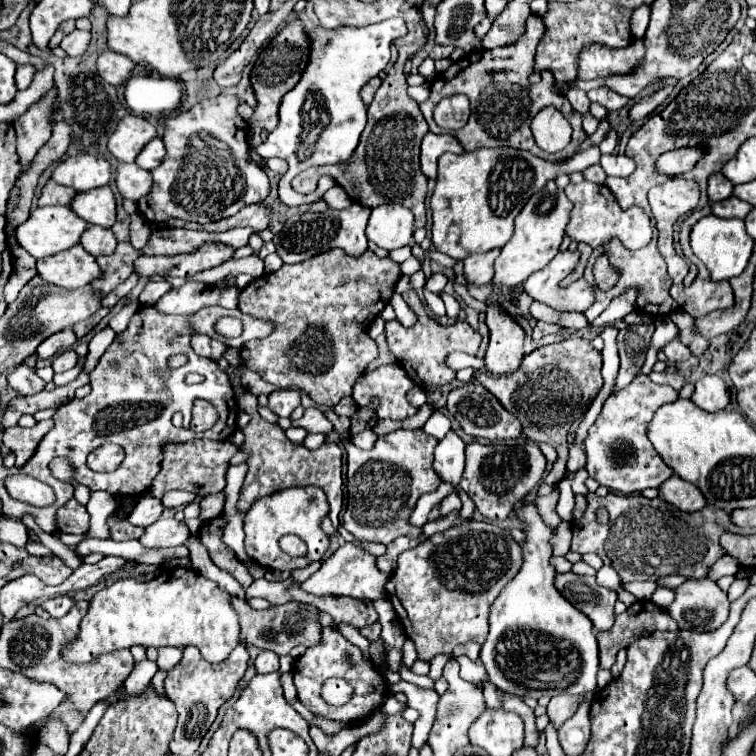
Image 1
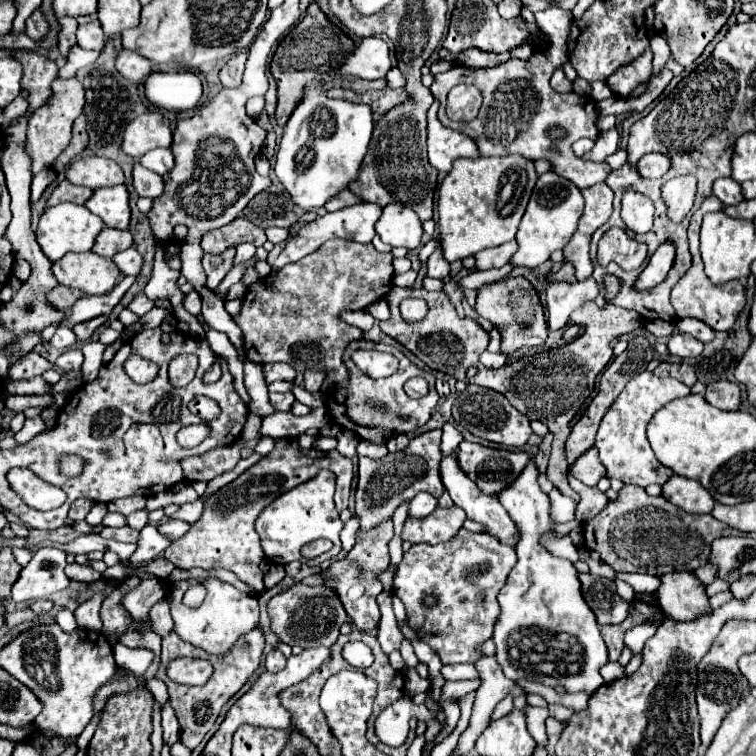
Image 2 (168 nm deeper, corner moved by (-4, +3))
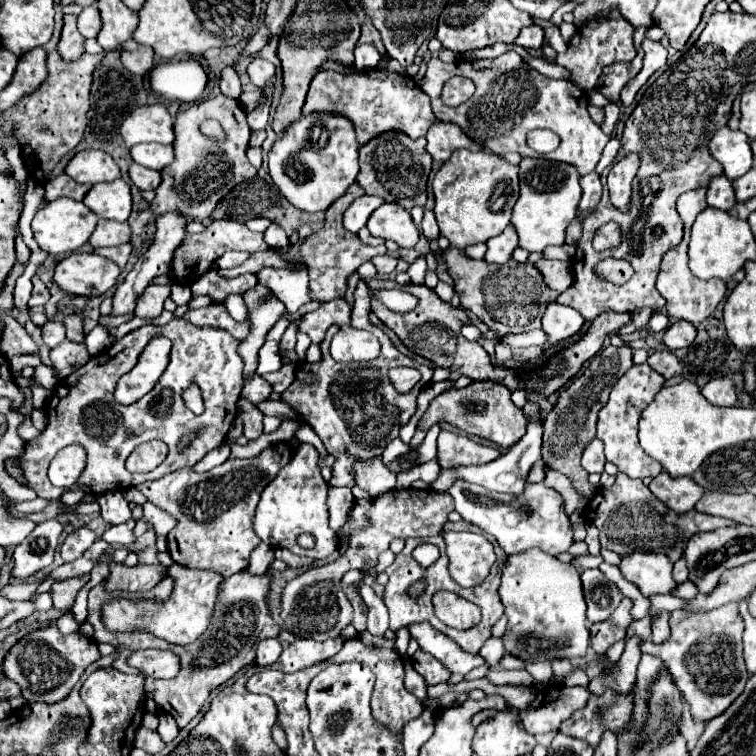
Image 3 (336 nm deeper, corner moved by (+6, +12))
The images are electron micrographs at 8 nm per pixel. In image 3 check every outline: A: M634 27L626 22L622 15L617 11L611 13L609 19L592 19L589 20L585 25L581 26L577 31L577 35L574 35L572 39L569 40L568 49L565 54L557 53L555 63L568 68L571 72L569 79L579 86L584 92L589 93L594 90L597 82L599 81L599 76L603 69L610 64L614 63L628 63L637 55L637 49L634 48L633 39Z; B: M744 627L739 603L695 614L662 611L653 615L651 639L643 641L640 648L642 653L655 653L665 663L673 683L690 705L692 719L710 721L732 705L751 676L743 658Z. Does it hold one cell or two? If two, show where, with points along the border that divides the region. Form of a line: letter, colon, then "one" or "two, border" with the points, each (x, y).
A: one
B: two, border (669, 613), (670, 632), (668, 638), (658, 644), (649, 640)

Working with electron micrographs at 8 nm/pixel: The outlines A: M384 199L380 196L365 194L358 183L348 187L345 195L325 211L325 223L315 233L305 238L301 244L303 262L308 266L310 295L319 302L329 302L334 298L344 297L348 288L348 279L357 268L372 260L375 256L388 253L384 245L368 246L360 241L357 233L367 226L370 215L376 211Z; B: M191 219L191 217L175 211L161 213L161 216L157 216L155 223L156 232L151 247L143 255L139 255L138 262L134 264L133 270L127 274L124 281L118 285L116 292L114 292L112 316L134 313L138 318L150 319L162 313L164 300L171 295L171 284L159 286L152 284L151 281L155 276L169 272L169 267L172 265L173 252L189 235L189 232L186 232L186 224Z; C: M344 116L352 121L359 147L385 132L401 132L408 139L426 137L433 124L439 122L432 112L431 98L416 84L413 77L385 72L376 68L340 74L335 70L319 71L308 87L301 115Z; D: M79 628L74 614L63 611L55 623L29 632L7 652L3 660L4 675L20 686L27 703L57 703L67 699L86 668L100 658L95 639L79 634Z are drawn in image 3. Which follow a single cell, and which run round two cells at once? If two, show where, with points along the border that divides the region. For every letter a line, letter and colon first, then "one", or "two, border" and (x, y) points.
A: two, border (365, 195), (358, 197), (345, 210), (342, 217), (342, 224), (350, 231), (356, 233)
B: two, border (150, 282), (137, 298), (133, 312)
C: one
D: two, border (55, 623), (54, 625), (63, 634), (78, 632)

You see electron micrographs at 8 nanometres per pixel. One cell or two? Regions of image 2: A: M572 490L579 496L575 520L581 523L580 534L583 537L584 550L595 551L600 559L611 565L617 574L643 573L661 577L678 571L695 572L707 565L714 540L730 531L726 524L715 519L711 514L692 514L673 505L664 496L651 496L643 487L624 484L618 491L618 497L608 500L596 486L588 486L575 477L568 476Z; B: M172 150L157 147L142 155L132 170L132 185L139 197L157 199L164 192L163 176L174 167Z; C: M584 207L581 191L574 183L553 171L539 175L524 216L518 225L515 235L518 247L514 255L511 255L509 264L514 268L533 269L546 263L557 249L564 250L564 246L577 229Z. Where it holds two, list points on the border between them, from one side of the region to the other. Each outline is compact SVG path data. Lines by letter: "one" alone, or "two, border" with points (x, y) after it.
A: two, border (609, 500), (595, 515), (581, 524)
B: two, border (138, 162), (150, 169), (162, 176)
C: one

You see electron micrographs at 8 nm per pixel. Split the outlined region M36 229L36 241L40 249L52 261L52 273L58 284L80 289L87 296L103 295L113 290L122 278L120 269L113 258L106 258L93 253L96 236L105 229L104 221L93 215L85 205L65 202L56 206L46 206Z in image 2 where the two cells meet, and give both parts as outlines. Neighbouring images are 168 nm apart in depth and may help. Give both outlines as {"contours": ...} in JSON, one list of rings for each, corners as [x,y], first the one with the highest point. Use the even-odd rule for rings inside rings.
{"contours":[[[[65,202],[56,206],[46,206],[37,227],[36,241],[44,255],[53,262],[61,259],[65,253],[92,250],[96,236],[107,225],[105,225],[100,217],[93,215],[91,211],[86,209],[85,205]]],[[[90,251],[69,252],[52,263],[52,273],[58,284],[80,289],[87,296],[103,295],[113,290],[122,278],[113,258]]]]}

